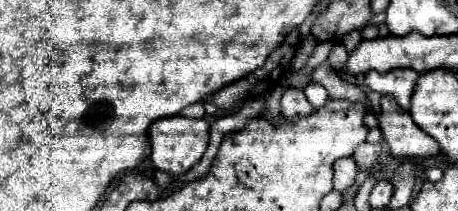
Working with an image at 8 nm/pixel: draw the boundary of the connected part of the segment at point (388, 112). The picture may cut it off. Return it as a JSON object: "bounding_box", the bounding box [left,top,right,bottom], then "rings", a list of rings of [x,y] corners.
{"bounding_box":[379,95,441,159],"rings":[[[385,95],[381,99],[379,129],[391,155],[397,159],[425,159],[435,157],[441,151],[439,143],[433,137],[427,137],[407,111],[399,109],[395,97]]]}

